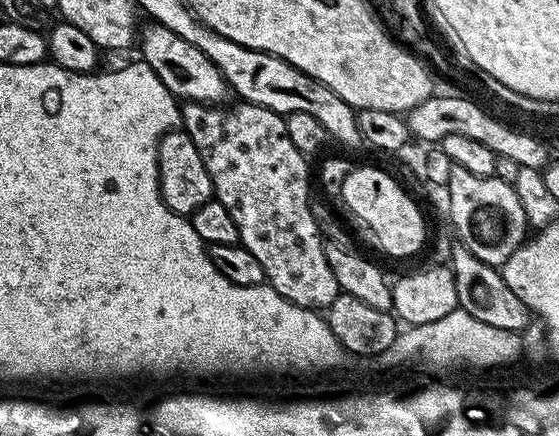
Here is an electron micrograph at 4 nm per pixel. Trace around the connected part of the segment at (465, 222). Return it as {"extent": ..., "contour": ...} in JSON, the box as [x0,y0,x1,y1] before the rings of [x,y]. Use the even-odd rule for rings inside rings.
{"extent":[450,166,528,268],"contour":[[[454,166],[450,174],[450,223],[458,234],[457,242],[480,261],[501,268],[503,263],[528,238],[528,224],[524,208],[515,191],[515,184],[505,183],[494,175],[468,173],[468,169]]]}

